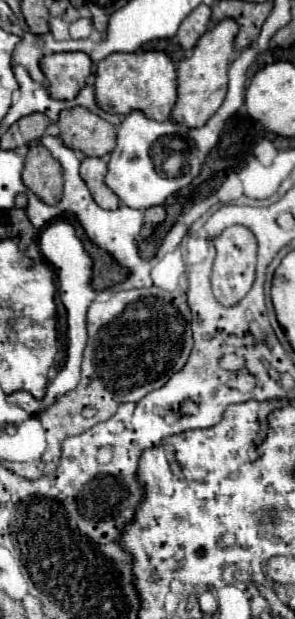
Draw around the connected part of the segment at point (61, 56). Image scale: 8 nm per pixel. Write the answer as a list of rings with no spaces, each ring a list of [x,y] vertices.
[[[81,51],[53,53],[41,59],[53,99],[75,99],[91,75],[91,57]]]

